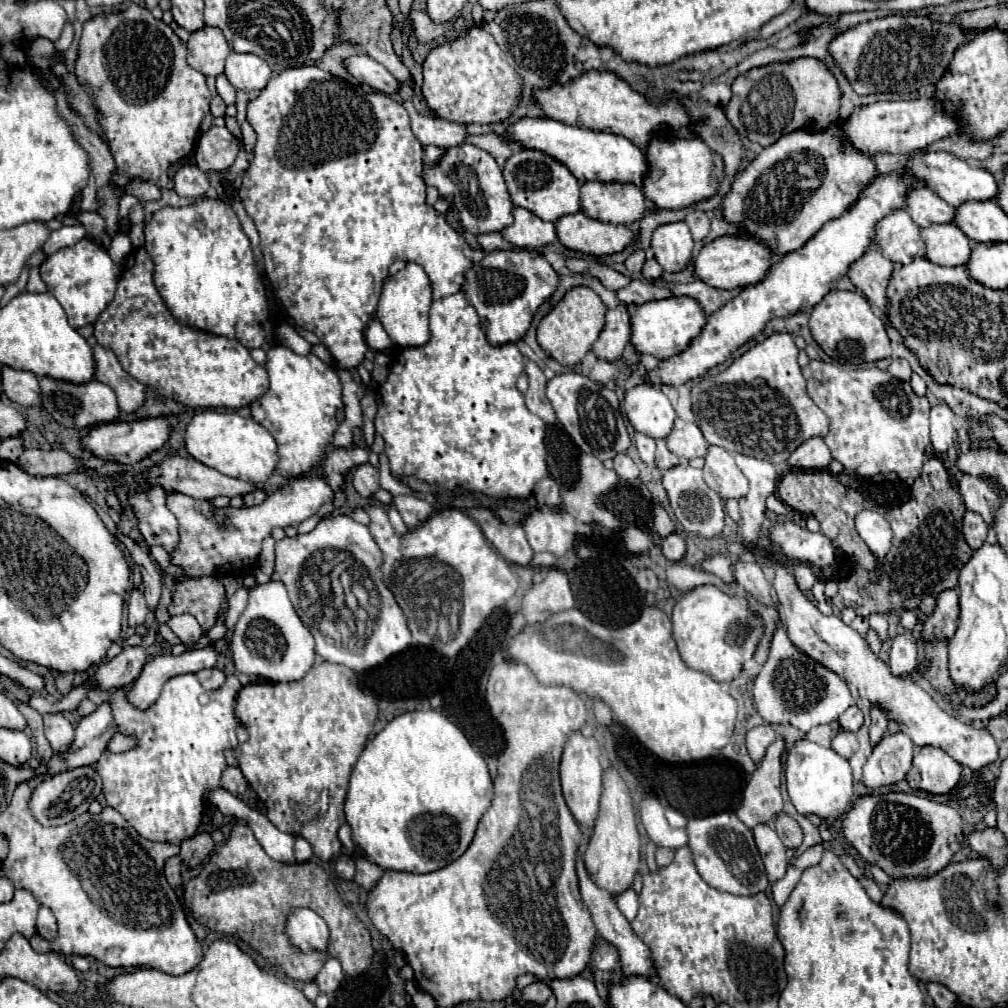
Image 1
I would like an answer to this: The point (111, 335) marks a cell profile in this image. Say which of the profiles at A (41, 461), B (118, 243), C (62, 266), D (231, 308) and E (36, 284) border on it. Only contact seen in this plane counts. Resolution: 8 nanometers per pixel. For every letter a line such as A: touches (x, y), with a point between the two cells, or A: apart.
A: apart
B: touches (126, 257)
C: touches (113, 297)
D: touches (174, 316)
E: apart

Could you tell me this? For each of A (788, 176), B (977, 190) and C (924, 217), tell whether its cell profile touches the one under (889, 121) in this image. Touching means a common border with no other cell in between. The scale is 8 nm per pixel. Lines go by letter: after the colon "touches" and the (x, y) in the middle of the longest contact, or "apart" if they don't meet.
A: touches (851, 143)
B: touches (916, 150)
C: apart

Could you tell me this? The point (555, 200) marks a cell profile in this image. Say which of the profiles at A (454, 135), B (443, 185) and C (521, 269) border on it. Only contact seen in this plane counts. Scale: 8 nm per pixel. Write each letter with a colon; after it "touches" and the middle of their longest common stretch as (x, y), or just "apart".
A: apart
B: touches (506, 187)
C: apart

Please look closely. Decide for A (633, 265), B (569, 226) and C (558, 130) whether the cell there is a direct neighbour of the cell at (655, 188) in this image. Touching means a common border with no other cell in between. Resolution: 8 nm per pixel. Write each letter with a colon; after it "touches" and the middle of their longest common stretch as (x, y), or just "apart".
A: apart
B: apart
C: touches (646, 168)

